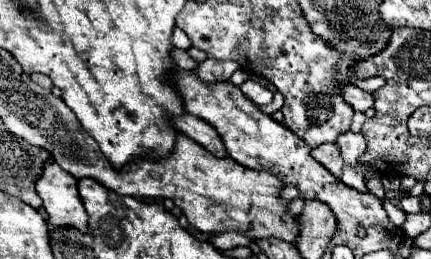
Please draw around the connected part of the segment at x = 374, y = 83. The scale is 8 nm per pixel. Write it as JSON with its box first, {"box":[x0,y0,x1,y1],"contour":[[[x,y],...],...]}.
{"box":[350,76,386,94],"contour":[[[381,76],[371,77],[366,80],[358,80],[351,77],[350,81],[371,94],[386,84],[385,79]]]}

